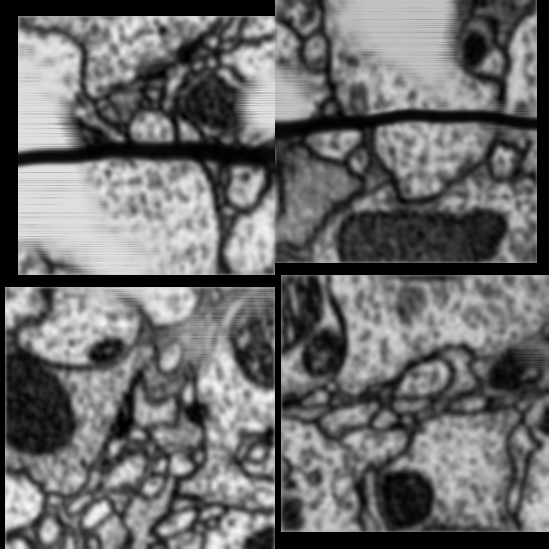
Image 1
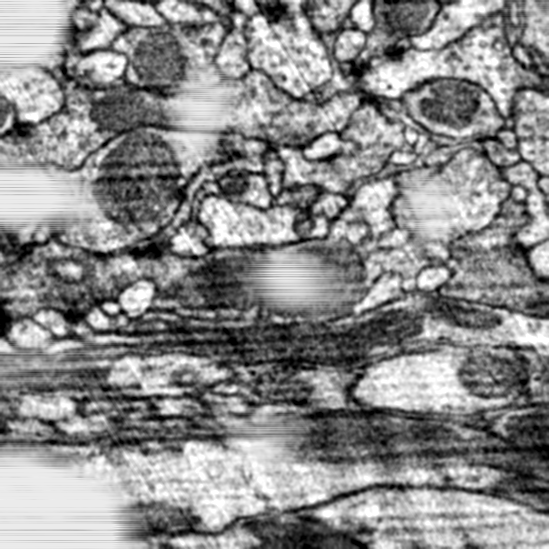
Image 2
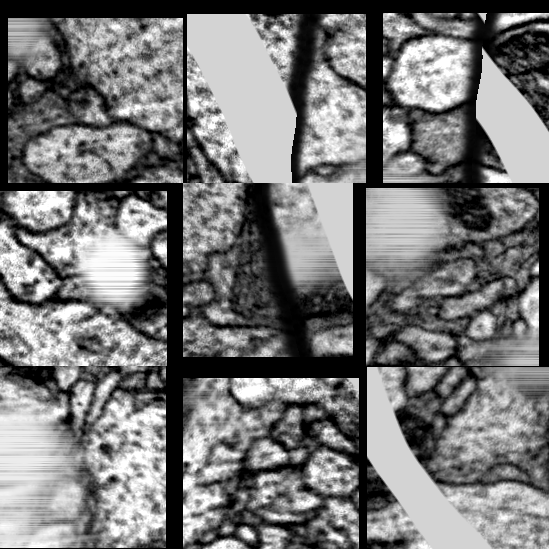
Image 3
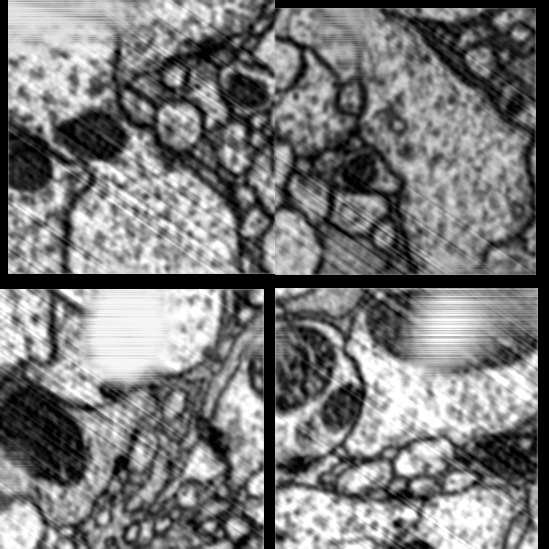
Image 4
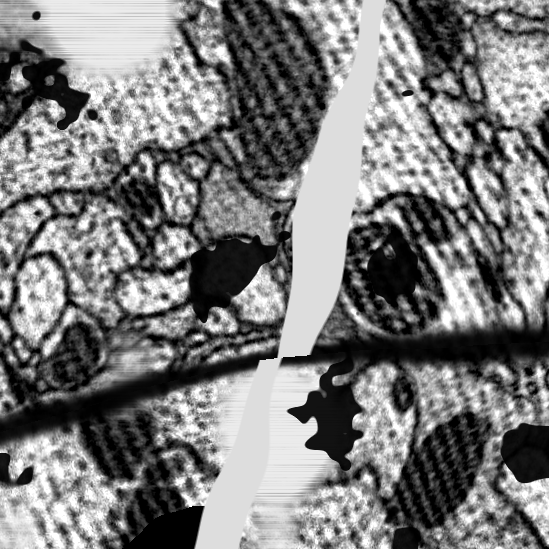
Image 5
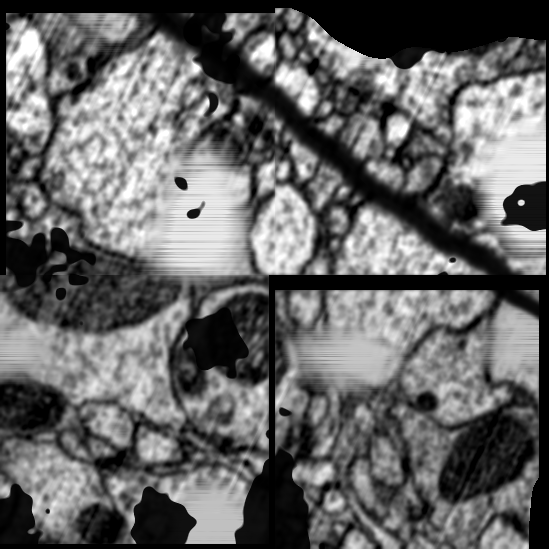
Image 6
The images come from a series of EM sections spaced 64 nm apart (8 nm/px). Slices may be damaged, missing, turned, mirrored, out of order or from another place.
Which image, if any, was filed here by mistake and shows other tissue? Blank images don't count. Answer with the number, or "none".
2

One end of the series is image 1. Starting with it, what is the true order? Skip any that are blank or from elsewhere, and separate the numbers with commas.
1, 5, 4, 6, 3

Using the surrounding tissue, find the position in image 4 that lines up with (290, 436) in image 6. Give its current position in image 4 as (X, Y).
(237, 434)

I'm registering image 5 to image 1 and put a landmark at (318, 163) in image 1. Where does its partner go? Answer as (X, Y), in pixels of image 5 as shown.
(203, 205)

